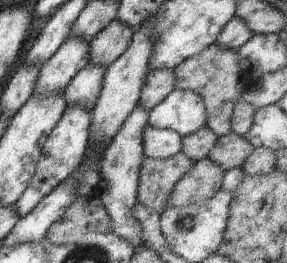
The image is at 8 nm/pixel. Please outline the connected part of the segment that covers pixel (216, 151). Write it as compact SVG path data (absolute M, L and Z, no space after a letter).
M232 131L218 137L218 142L212 147L207 158L226 172L234 168L241 168L252 152L254 152L253 146L244 137Z

